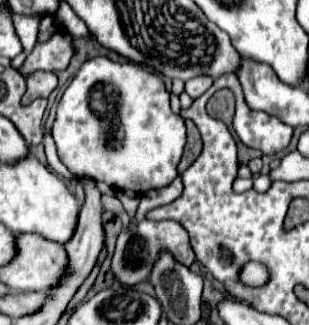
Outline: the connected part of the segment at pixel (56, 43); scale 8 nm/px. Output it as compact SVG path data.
M58 27L58 31L48 41L36 41L34 49L30 51L30 55L18 71L22 77L28 77L36 71L58 73L70 65L72 55L72 35L64 27Z

